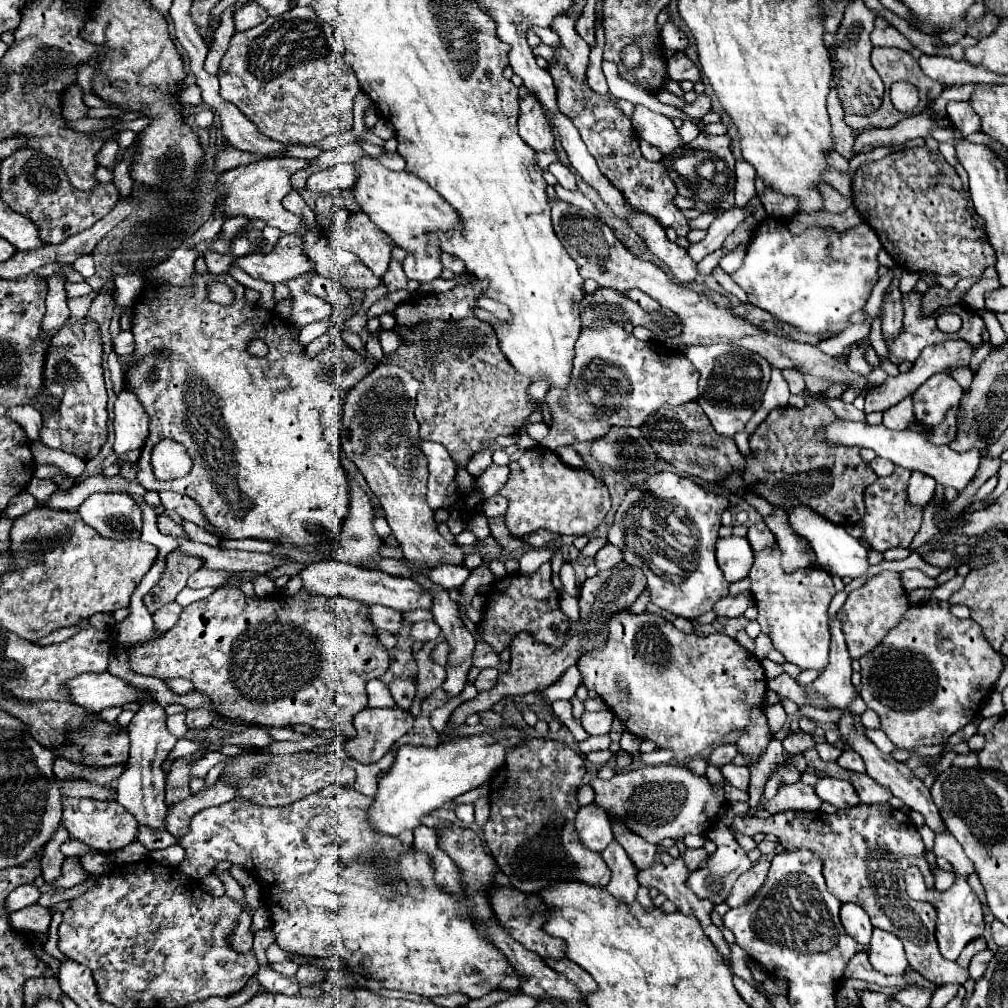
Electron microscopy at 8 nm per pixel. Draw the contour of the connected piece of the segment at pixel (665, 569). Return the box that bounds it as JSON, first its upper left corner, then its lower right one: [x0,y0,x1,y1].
[609,472,729,620]

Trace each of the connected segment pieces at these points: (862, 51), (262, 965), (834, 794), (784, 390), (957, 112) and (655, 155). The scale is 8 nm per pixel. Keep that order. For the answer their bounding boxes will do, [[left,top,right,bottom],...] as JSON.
[[829,4,883,116],[254,950,299,996],[815,776,859,808],[747,370,791,434],[947,102,981,136],[639,139,662,161]]

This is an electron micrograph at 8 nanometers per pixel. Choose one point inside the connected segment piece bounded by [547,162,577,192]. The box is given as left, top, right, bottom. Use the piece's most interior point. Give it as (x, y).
(564, 176)

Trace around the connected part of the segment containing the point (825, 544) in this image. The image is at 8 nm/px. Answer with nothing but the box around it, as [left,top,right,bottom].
[789,506,871,580]

